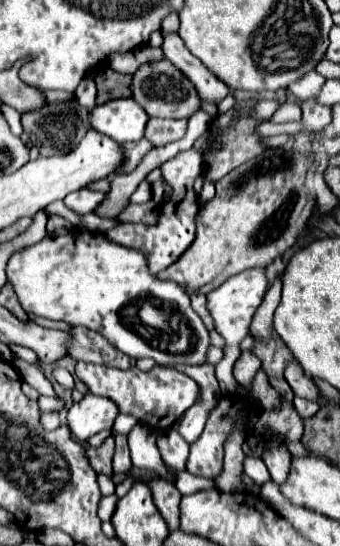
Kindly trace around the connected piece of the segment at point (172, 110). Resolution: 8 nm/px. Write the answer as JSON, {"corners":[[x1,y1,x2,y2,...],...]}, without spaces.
{"corners":[[152,61,132,75,132,99,144,107,148,117,160,117,160,119,190,119,200,109,200,95,196,93,196,87,188,81,184,73,180,73,170,61]]}

